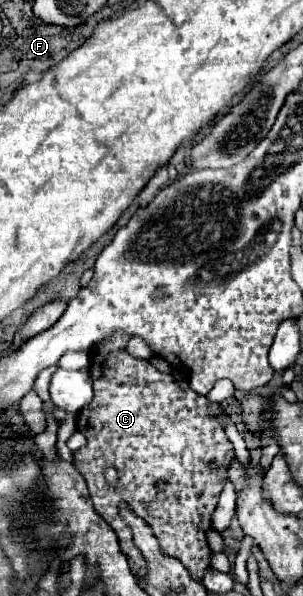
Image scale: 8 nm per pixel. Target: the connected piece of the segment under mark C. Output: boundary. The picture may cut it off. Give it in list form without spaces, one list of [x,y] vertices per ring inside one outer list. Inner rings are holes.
[[[114,334],[92,352],[94,400],[78,412],[78,430],[88,438],[88,444],[74,452],[72,464],[84,476],[96,512],[114,528],[122,552],[132,556],[138,574],[144,572],[144,558],[132,546],[132,534],[116,514],[116,504],[120,502],[126,502],[144,518],[160,540],[162,550],[178,558],[194,580],[200,580],[210,566],[206,530],[218,504],[226,466],[234,458],[234,448],[222,424],[210,420],[210,414],[220,410],[220,406],[206,396],[196,396],[192,390],[180,390],[176,384],[166,382],[160,376],[172,374],[158,372],[148,360],[128,356],[124,352],[128,340],[128,334]],[[210,462],[220,466],[220,470],[212,470]],[[106,466],[118,470],[116,488],[110,488],[104,480]],[[158,480],[166,480],[166,490],[154,488]]]

